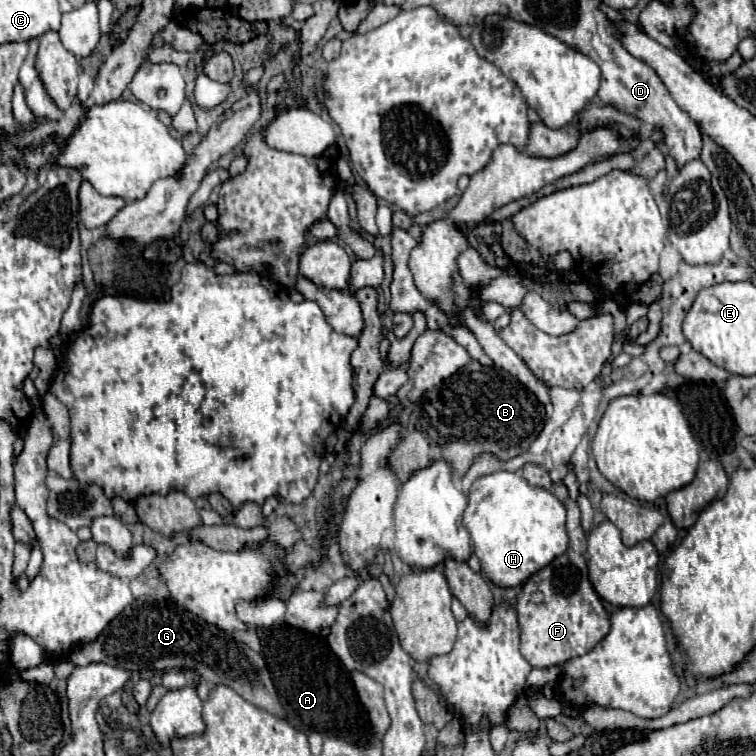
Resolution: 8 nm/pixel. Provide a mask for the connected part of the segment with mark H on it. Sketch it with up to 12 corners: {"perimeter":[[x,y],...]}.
{"perimeter":[[520,473],[478,477],[464,527],[484,575],[522,585],[568,549],[566,507]]}

